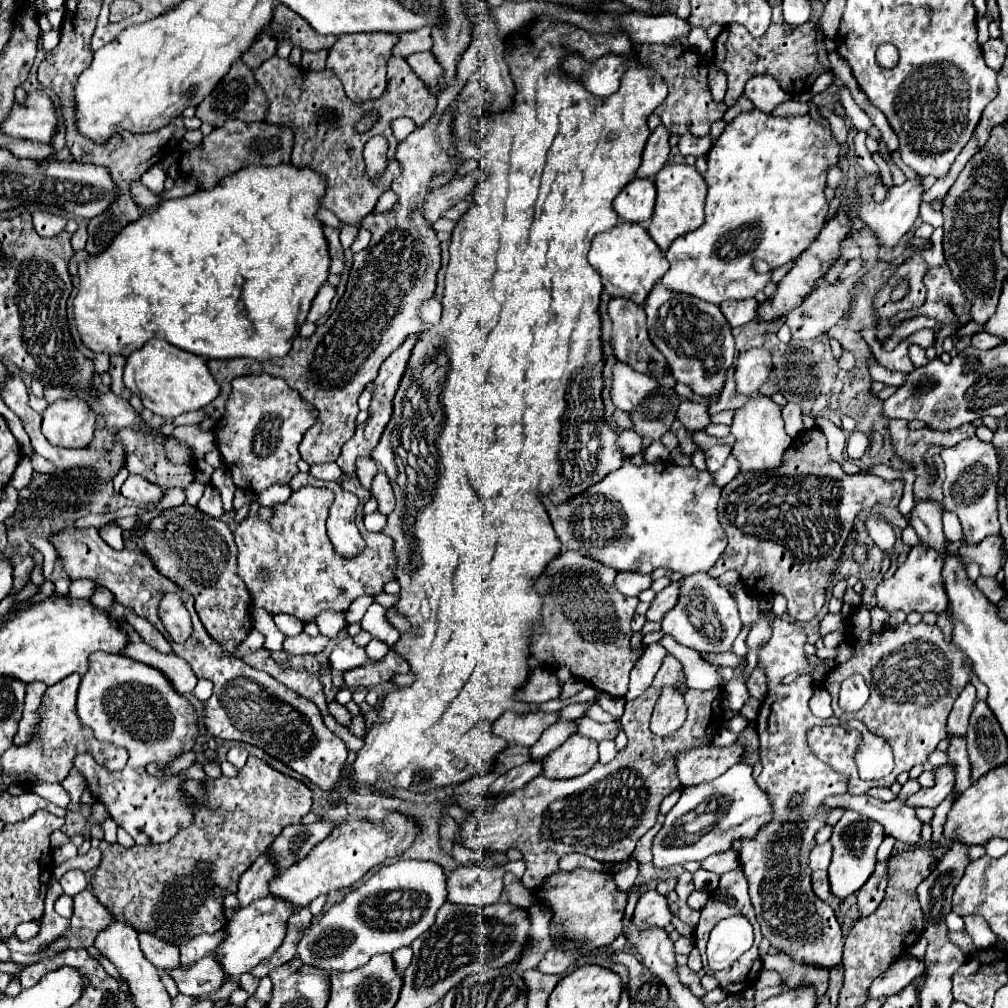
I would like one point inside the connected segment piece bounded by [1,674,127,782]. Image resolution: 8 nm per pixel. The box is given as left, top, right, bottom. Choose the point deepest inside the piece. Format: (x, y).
(50, 756)

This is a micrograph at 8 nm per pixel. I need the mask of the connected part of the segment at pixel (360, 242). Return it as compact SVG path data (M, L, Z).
M361 228L361 230L359 230L359 234L357 234L357 238L355 238L355 242L351 244L351 252L361 252L363 248L367 248L369 240L371 240L371 234L369 234L369 230Z

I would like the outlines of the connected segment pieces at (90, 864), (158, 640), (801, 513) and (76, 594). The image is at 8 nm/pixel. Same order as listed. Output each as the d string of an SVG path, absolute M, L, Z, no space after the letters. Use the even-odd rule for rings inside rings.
M91 848L85 856L75 856L71 860L65 860L63 864L59 864L55 870L53 870L53 878L61 878L67 870L73 870L73 868L79 868L83 872L89 872L89 870L95 870L95 866L99 866L99 860L101 860L101 850L99 848Z
M125 610L125 618L127 618L127 622L135 628L135 632L143 638L143 642L145 644L149 644L149 646L153 646L157 652L161 652L161 654L169 654L171 652L171 646L169 646L169 642L163 638L163 634L161 632L157 632L147 620L143 620L143 618L137 618L135 614L131 614L129 610Z
M811 428L811 430L805 432L805 434L811 434L811 436L803 436L803 438L793 440L793 444L787 448L787 454L785 454L785 458L783 458L783 462L781 462L779 468L767 470L765 474L763 474L763 472L741 472L737 478L733 478L733 480L723 488L721 500L719 500L719 508L717 508L717 510L719 510L719 522L721 522L721 526L723 526L725 534L727 534L729 544L727 544L725 552L719 556L719 560L715 562L715 566L709 570L709 574L717 574L717 576L719 576L719 572L727 572L727 570L739 572L739 576L741 576L741 580L743 580L743 586L745 586L747 592L749 592L753 598L757 598L757 600L765 600L767 596L775 596L775 594L785 596L785 600L787 600L787 614L789 614L791 618L801 620L801 622L809 622L809 620L813 620L813 618L821 612L821 608L823 608L823 604L825 604L827 588L829 588L829 584L833 582L833 576L835 576L835 570L837 570L837 562L839 562L839 558L841 558L841 550L843 550L843 546L845 546L845 542L847 542L847 536L849 536L851 530L853 530L853 520L855 520L857 512L861 512L861 508L871 508L871 506L875 506L875 504L885 504L885 506L895 508L895 506L899 504L899 500L901 500L901 494L903 494L903 480L887 482L887 480L883 480L883 478L879 478L879 476L871 476L871 474L855 474L855 476L845 474L843 468L841 468L841 464L835 462L835 460L831 460L829 452L827 452L827 440L825 440L823 432L821 432L819 428ZM769 532L791 532L791 550L787 550L785 546L781 546L777 540L771 540L771 534L769 534Z
M89 578L83 580L73 580L71 588L69 588L69 596L71 598L83 598L83 600L91 600L93 592L99 588L97 582L91 582Z

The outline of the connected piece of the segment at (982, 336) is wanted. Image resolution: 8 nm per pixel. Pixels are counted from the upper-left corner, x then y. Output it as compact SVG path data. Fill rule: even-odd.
M979 332L979 334L973 334L973 338L971 338L971 344L975 346L975 348L983 348L983 350L991 350L995 344L999 344L1001 342L1001 338L999 336L991 336L991 334L985 334L985 332Z

